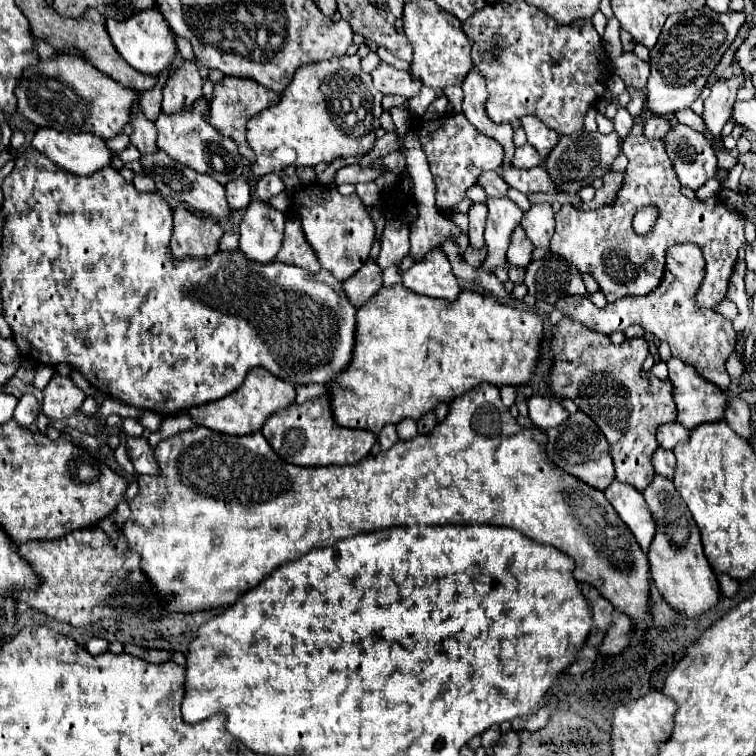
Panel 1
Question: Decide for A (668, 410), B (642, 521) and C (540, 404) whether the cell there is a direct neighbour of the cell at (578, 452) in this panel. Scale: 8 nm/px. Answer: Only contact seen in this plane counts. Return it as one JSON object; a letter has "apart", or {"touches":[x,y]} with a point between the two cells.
{"A":{"touches":[605,438]},"B":{"touches":[608,484]},"C":{"touches":[558,424]}}

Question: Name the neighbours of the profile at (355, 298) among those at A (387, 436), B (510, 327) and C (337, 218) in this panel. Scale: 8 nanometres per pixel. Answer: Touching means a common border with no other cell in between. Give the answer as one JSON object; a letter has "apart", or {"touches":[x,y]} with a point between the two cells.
{"A":"apart","B":{"touches":[369,297]},"C":{"touches":[355,271]}}

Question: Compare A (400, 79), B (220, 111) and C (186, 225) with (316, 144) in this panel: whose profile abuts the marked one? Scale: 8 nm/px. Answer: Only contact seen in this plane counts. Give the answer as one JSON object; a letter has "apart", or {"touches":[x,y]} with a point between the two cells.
{"A":{"touches":[374,86]},"B":{"touches":[246,128]},"C":"apart"}

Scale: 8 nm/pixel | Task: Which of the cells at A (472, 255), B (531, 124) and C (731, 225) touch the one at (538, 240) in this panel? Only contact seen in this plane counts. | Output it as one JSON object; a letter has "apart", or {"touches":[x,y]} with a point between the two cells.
{"A":"apart","B":"apart","C":{"touches":[554,229]}}

